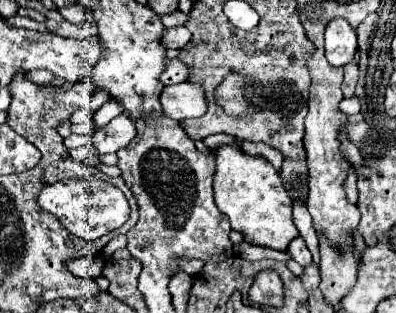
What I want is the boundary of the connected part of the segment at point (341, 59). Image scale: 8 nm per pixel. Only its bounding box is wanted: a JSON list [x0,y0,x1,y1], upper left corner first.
[325,19,357,67]

